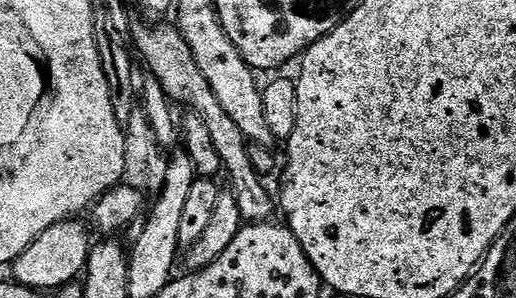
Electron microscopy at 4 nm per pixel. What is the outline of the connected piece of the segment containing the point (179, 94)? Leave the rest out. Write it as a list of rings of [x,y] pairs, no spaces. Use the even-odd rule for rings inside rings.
[[[140,24],[132,29],[134,48],[140,51],[144,64],[149,68],[151,79],[157,80],[169,101],[177,105],[185,104],[195,116],[202,118],[203,124],[210,129],[210,139],[214,141],[214,150],[218,150],[218,158],[222,165],[223,175],[228,175],[231,191],[236,193],[241,221],[264,222],[272,212],[272,196],[268,193],[265,177],[260,176],[250,166],[248,153],[249,140],[238,130],[237,124],[230,119],[230,114],[222,110],[218,98],[214,98],[214,90],[206,78],[202,78],[202,70],[198,70],[198,62],[194,62],[194,54],[190,54],[190,46],[186,46],[186,38],[182,38],[179,28],[168,24]]]

